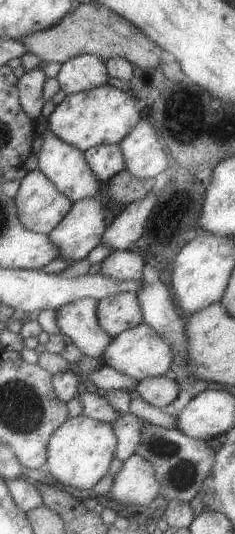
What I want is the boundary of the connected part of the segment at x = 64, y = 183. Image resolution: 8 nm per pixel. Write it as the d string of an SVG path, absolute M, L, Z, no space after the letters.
M49 128L42 138L44 143L39 153L39 170L73 203L96 196L102 181L88 166L84 153L60 140Z

